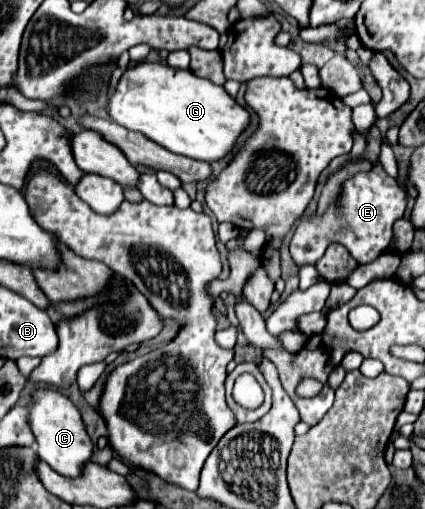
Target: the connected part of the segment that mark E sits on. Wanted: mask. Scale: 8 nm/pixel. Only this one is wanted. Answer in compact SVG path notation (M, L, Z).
M375 162L369 172L359 172L341 184L339 196L329 204L329 208L317 216L301 216L299 226L291 238L291 258L297 266L315 264L329 244L343 244L359 264L369 264L379 258L393 236L393 222L403 218L407 208L407 198L389 174L383 170L381 162Z

